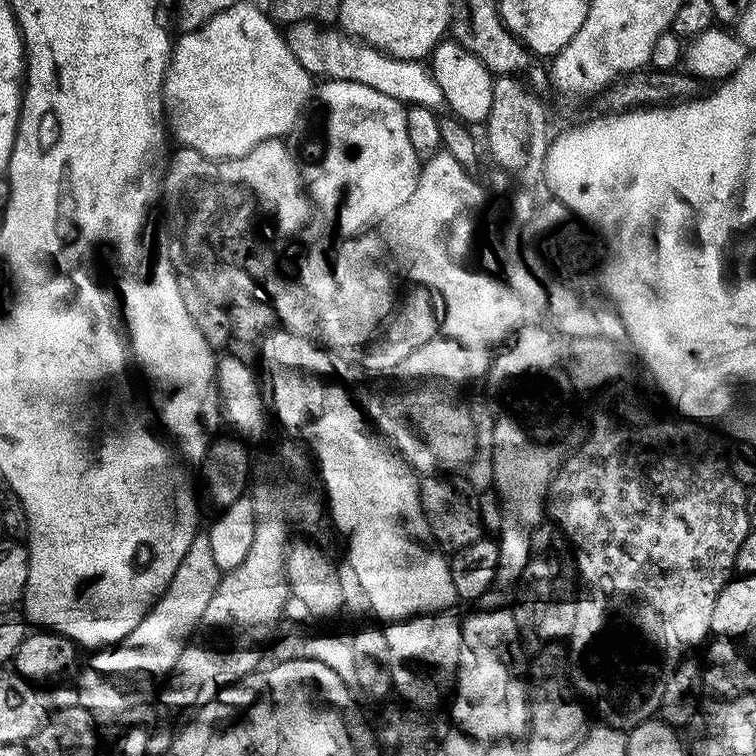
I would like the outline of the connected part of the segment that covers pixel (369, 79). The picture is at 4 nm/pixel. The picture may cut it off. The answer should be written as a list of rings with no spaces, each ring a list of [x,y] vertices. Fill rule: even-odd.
[[[310,20],[291,25],[287,29],[286,39],[294,58],[298,58],[313,78],[362,82],[362,86],[374,86],[378,94],[386,94],[405,106],[417,104],[433,110],[445,107],[438,82],[434,82],[431,71],[419,60],[399,60],[388,56],[365,40],[357,40],[335,27],[321,26]]]

